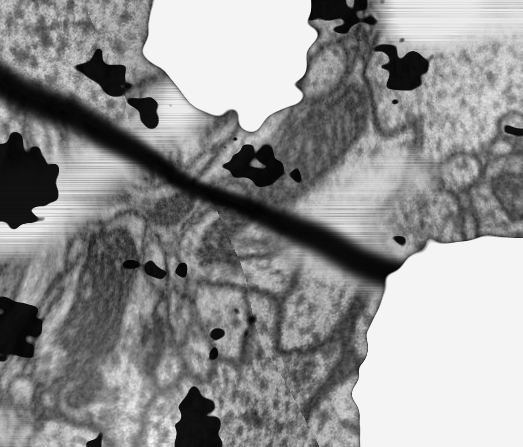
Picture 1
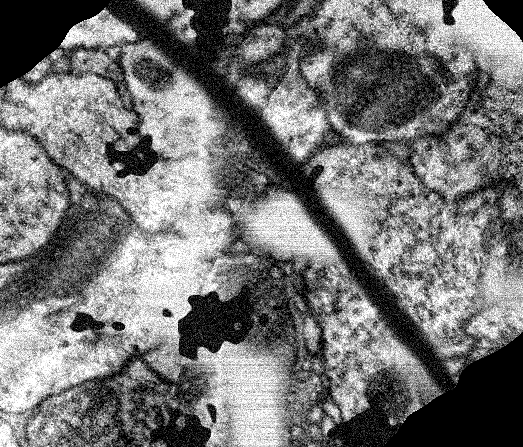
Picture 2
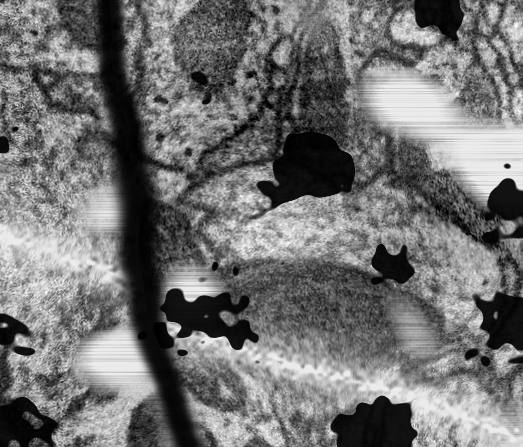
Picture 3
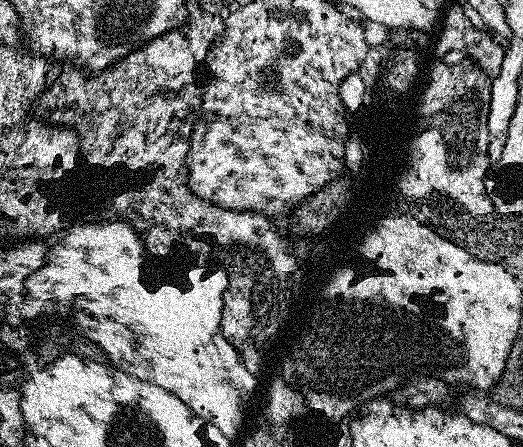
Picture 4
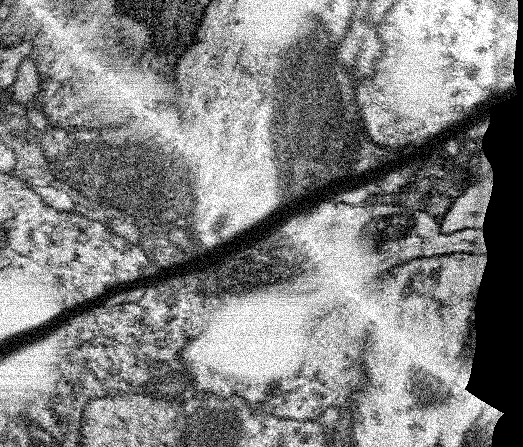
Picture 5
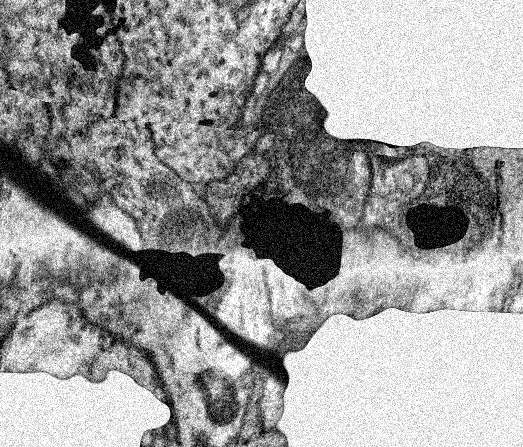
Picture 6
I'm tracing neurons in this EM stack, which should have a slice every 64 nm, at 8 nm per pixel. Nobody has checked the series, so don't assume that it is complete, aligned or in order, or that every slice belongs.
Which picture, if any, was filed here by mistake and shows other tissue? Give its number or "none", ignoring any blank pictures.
1

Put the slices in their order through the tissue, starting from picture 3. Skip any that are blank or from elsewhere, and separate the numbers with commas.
3, 4, 5, 6, 2

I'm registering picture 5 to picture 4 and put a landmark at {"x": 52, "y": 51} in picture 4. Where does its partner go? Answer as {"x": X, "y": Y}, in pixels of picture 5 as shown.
{"x": 34, "y": 443}

